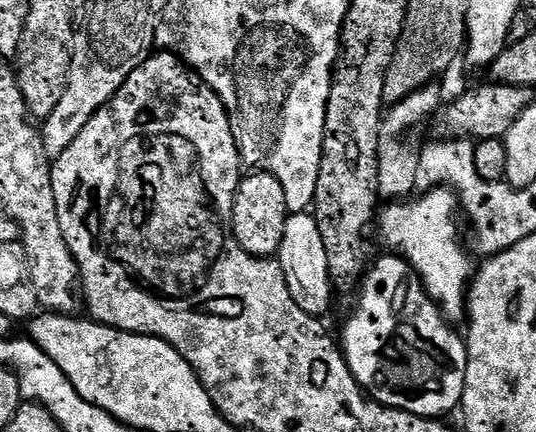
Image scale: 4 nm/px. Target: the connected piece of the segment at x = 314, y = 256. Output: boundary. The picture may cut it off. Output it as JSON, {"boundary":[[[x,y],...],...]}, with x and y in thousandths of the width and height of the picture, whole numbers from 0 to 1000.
{"boundary":[[[582,491],[541,493],[515,602],[522,604],[524,623],[532,630],[535,664],[550,701],[558,701],[558,711],[565,711],[565,720],[582,734],[604,736],[625,690],[625,671],[610,618],[610,572],[603,572],[603,544],[595,544],[591,505]]]}

